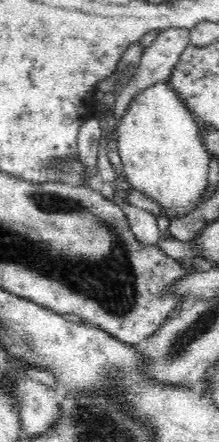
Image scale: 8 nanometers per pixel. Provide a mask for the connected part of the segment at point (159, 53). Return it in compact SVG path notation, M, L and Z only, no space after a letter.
M173 27L160 33L155 41L144 49L138 69L114 102L113 113L117 122L125 115L125 110L137 93L156 81L169 80L172 77L181 53L189 44L190 31Z

